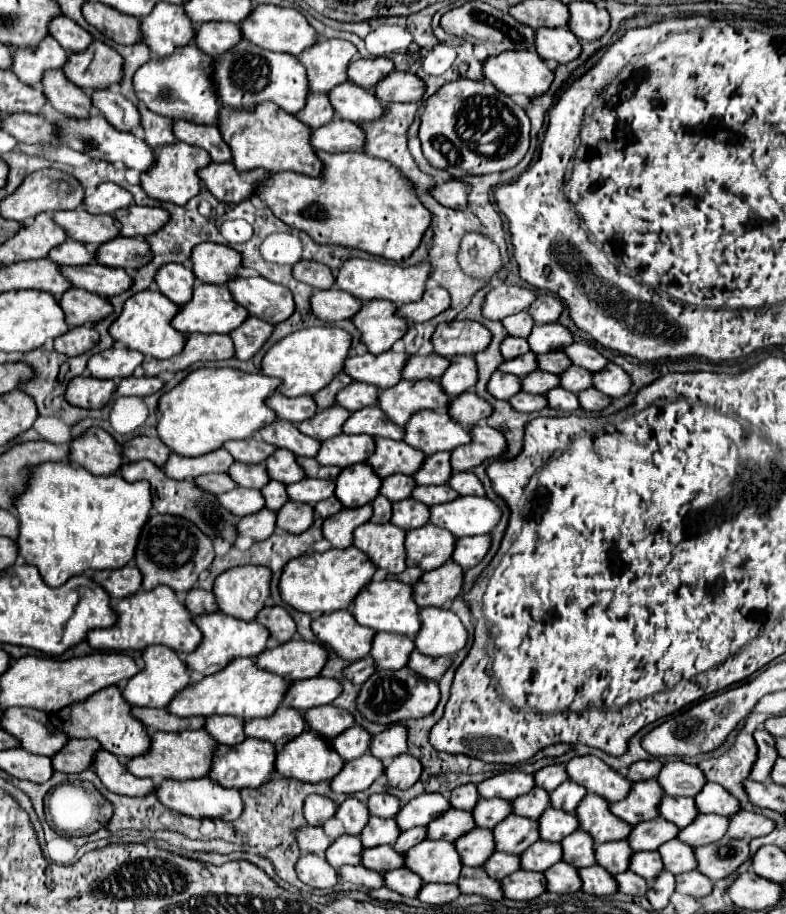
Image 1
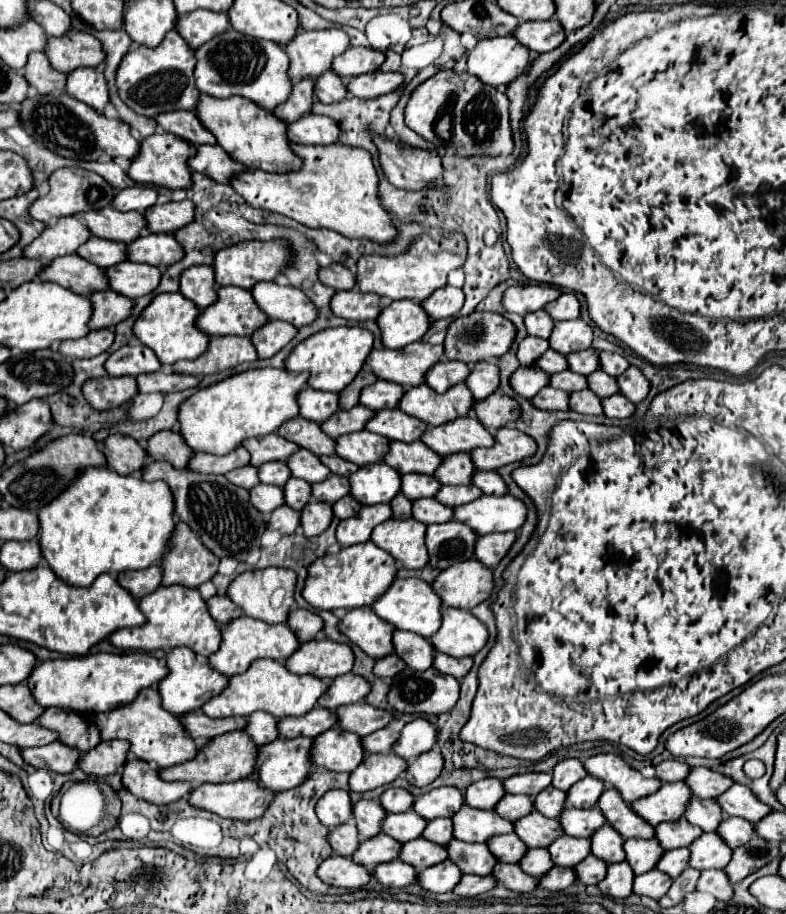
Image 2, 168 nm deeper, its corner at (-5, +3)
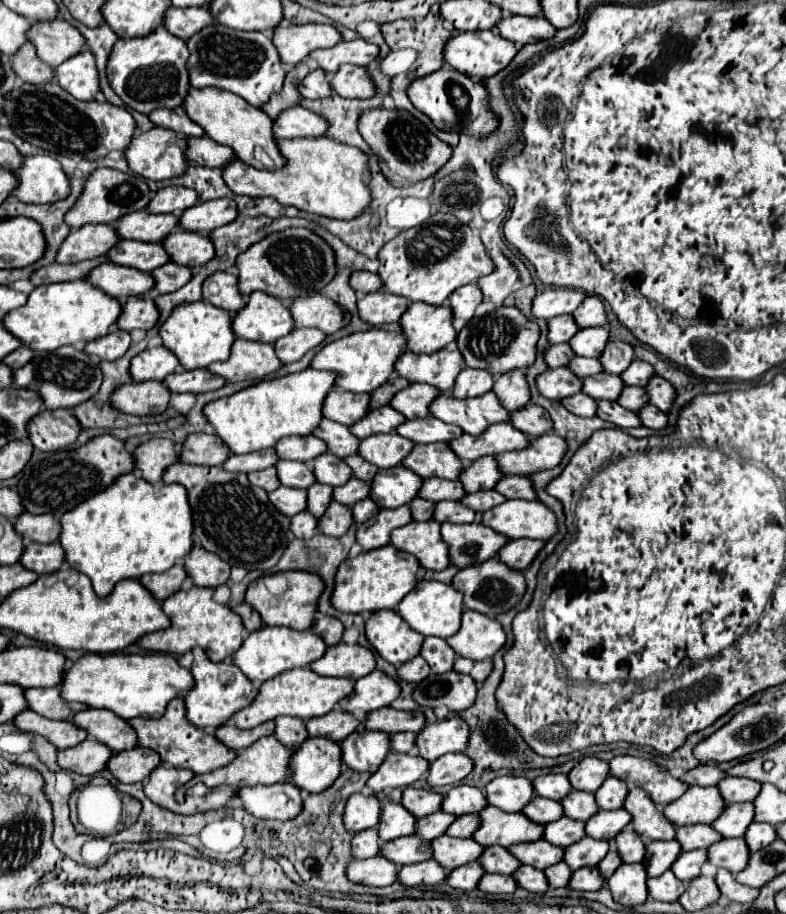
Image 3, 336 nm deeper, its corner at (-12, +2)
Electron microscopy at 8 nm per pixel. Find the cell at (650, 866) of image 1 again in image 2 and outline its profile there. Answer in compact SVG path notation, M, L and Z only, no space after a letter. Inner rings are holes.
M672 849L662 855L662 861L656 865L656 869L676 879L688 867L688 861L690 861L690 849Z

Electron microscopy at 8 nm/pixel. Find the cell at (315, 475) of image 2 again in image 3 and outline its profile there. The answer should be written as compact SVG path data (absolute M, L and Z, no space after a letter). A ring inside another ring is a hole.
M323 452L313 460L313 474L317 482L329 484L329 486L341 486L351 478L351 468L337 456Z

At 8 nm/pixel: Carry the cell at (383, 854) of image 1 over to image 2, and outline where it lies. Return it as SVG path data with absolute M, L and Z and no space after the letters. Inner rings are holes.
M418 837L414 841L404 843L400 859L414 865L418 871L422 871L426 867L432 867L432 865L446 861L448 851L446 851L446 845L438 845L438 843L424 839L424 837Z

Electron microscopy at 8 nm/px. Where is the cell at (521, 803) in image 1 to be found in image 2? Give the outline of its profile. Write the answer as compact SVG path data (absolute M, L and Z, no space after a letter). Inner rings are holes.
M552 785L546 787L542 793L538 793L534 799L536 811L540 811L544 817L560 817L564 811L564 803L566 803L566 793L554 789Z

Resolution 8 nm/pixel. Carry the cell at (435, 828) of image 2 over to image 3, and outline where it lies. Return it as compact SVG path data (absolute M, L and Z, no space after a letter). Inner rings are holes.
M465 814L455 818L455 822L449 826L449 830L445 832L447 836L457 836L457 838L471 838L471 834L477 830L479 826L479 816L477 814Z

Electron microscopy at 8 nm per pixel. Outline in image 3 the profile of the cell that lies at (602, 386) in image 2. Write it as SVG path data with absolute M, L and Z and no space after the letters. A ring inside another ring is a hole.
M625 386L625 390L621 390L621 398L617 398L617 404L627 410L639 410L647 404L647 394L637 386Z

